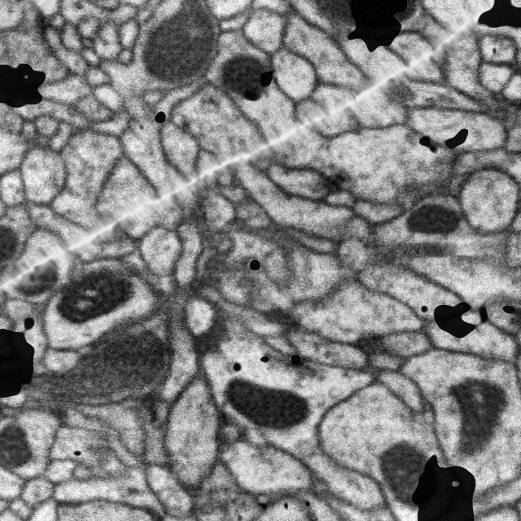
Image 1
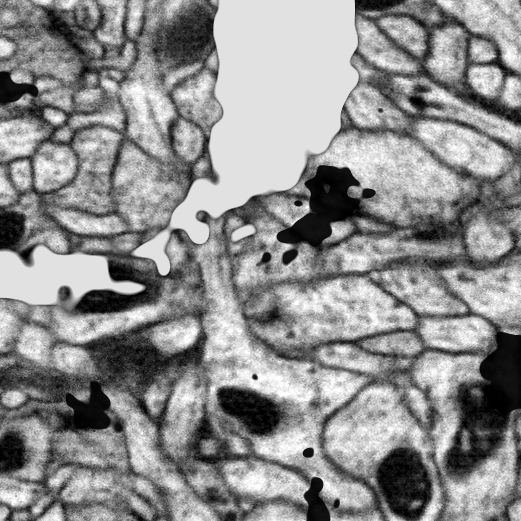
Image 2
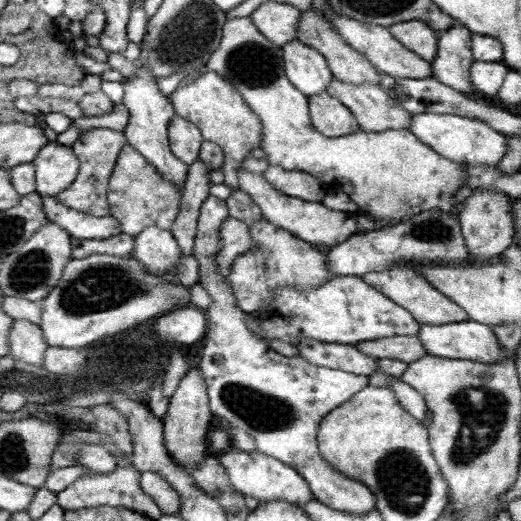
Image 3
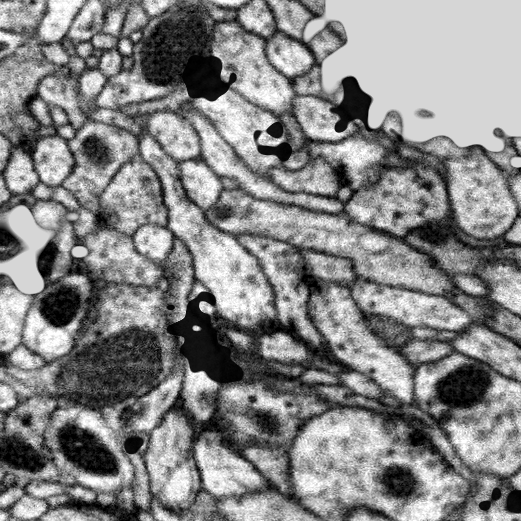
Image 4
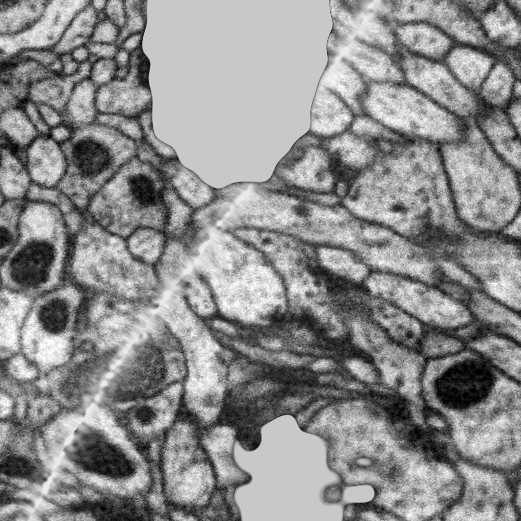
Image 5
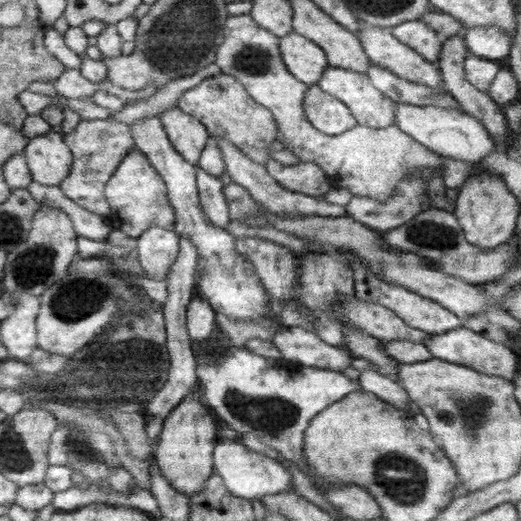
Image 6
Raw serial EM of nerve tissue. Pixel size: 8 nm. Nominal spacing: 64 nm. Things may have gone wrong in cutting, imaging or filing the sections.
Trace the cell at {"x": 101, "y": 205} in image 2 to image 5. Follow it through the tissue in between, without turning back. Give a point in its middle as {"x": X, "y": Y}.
{"x": 95, "y": 152}

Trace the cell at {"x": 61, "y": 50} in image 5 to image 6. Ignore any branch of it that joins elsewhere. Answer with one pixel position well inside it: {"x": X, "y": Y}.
{"x": 83, "y": 7}

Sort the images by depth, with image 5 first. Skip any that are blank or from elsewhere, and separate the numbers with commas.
5, 4, 6, 1, 3, 2

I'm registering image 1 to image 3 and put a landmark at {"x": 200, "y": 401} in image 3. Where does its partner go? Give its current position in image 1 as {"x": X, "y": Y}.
{"x": 207, "y": 397}

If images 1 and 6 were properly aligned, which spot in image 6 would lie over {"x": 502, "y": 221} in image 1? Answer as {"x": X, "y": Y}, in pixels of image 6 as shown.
{"x": 499, "y": 241}

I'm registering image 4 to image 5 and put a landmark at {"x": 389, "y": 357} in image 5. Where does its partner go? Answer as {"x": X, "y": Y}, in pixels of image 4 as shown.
{"x": 380, "y": 367}

